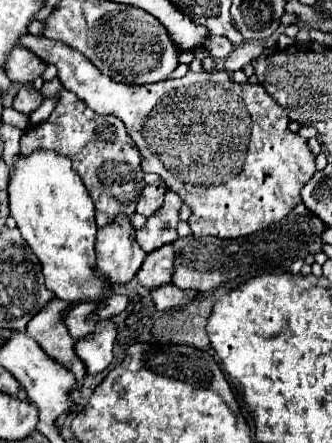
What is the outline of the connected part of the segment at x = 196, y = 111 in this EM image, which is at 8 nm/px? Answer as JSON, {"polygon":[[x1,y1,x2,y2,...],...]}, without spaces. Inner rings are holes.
{"polygon":[[26,34,22,46,32,50,44,62,56,64,58,78,64,88,74,92,94,112,118,116,126,124,126,130,142,152,142,170,160,174,166,186,178,192,184,204,192,208,188,224,192,228,192,234,198,238,248,236,270,226,272,222,286,218,290,210,300,202,302,186,316,172,316,156,310,152,308,140,288,130,288,116,284,108,274,102,274,98,262,84,238,84,232,82,228,72,212,70,202,74,188,72,186,76,176,80,130,86,110,80,110,76,98,72,98,68,94,68,94,64,90,64,90,60,86,60,80,52,66,48,56,40]]}

